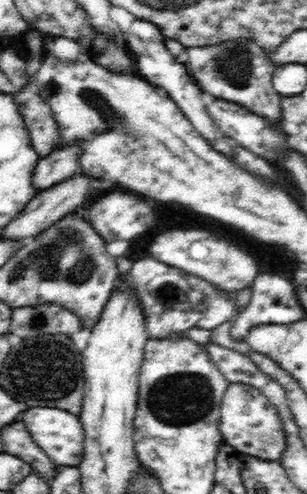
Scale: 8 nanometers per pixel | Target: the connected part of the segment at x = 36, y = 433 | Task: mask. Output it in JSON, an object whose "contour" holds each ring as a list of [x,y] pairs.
{"contour":[[[33,407],[23,411],[23,416],[19,420],[25,422],[37,446],[41,446],[41,450],[53,460],[55,465],[62,466],[62,468],[78,467],[83,460],[85,431],[80,417],[75,416],[74,413],[61,408]]]}

